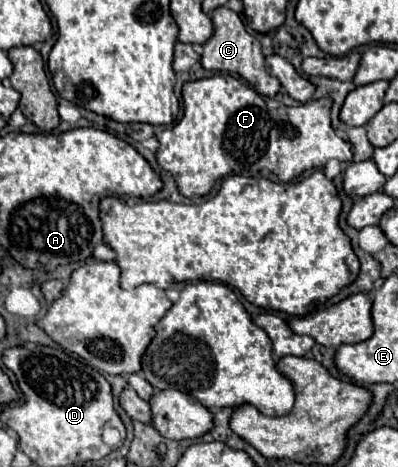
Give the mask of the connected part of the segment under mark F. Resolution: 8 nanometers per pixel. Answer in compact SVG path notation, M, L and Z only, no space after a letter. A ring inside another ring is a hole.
M219 74L219 76L187 82L183 86L185 114L183 114L181 122L177 122L171 130L157 132L157 142L159 142L157 164L175 178L177 188L183 196L193 198L193 196L205 196L213 188L217 178L225 178L229 174L255 176L257 172L267 168L273 174L277 174L277 178L281 182L289 182L305 170L325 166L325 162L331 158L351 162L351 156L353 156L351 146L333 134L331 116L329 116L331 104L333 102L329 98L319 98L319 100L311 100L311 102L305 102L299 106L275 108L275 110L271 110L271 116L269 116L265 98L261 98L249 84L245 84L243 80L239 80L235 76ZM207 168L211 168L209 170L211 178L207 178L207 174L203 174L203 170L207 170Z

